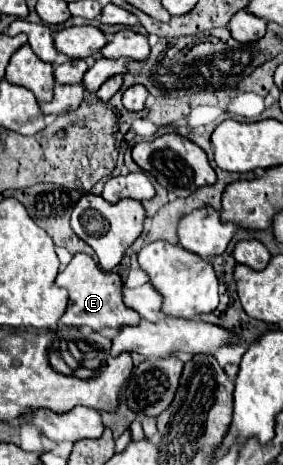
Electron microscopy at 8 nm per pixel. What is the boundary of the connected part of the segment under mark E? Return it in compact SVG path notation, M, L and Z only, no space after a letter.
M76 253L72 261L64 267L64 271L56 277L58 287L66 287L70 293L70 303L66 313L62 315L62 323L68 327L90 327L92 331L100 331L104 327L120 329L124 325L136 325L140 321L140 315L124 305L122 301L122 289L124 283L118 273L114 271L102 271L96 261L86 253Z

